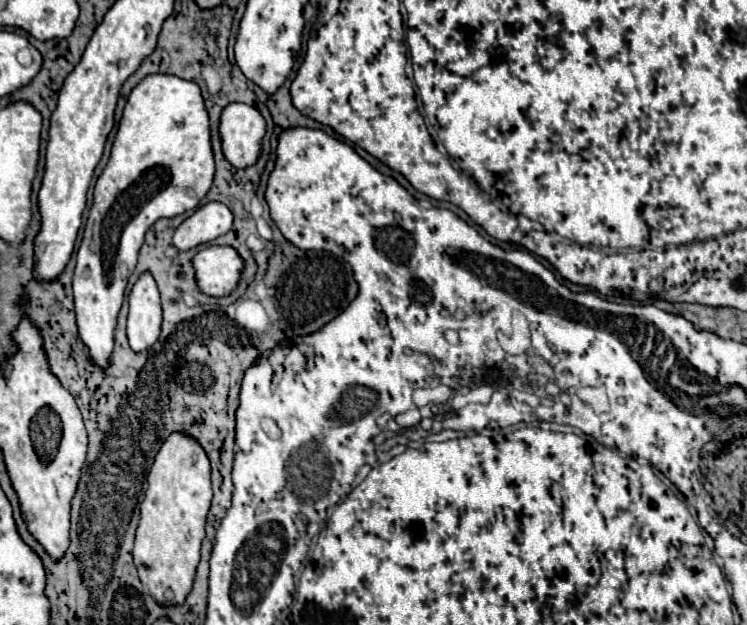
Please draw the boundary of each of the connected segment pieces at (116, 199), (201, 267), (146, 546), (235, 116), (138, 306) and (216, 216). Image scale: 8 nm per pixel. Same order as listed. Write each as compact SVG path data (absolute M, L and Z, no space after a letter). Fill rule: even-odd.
M148 75L144 77L128 95L128 101L126 101L126 107L124 107L124 113L122 113L122 119L120 119L120 125L118 125L118 133L114 137L114 143L112 143L112 153L110 153L110 161L108 165L104 167L102 175L98 177L96 181L96 187L94 187L94 203L92 203L92 209L90 209L90 215L88 215L88 221L86 221L86 229L84 229L84 237L82 237L82 243L80 243L80 249L76 253L76 269L74 269L74 281L72 281L72 287L74 287L74 305L76 305L76 323L78 323L78 329L80 329L80 339L84 341L84 345L88 347L88 353L90 353L90 359L100 365L102 369L108 367L108 361L110 361L110 353L112 353L112 347L114 347L114 327L116 327L116 319L118 319L118 311L122 307L122 301L124 301L124 289L126 289L126 283L128 283L128 277L132 275L134 267L136 267L136 259L138 259L138 251L140 251L140 245L144 243L144 235L146 231L152 227L154 221L158 221L160 217L176 217L184 211L192 211L198 207L200 199L208 193L208 189L212 187L212 179L214 179L214 155L212 155L212 145L210 145L210 121L208 121L208 113L206 113L206 107L204 107L204 99L202 99L202 93L200 93L200 87L192 81L184 81L180 77L174 77L174 75ZM190 187L196 191L196 197L188 197L184 193L184 189Z
M206 247L196 253L194 269L202 293L224 297L234 291L244 261L232 247Z
M172 433L162 443L150 469L148 491L140 505L140 525L132 551L140 581L160 605L180 605L192 589L202 537L206 535L204 525L210 501L210 461L206 451L194 437Z
M230 103L220 115L220 139L226 161L234 167L254 165L266 133L264 117L244 103Z
M144 271L134 283L130 295L130 313L128 313L128 339L130 347L140 353L150 349L160 335L162 309L160 295L154 277Z
M210 201L200 205L190 217L186 217L174 231L174 247L178 251L188 251L198 245L210 243L224 235L232 227L232 213L224 203Z

